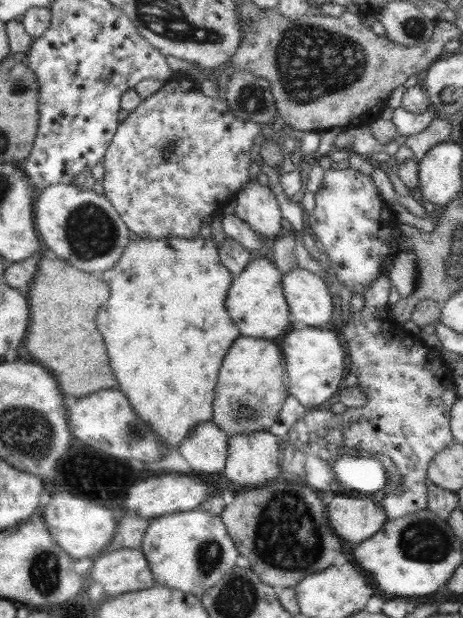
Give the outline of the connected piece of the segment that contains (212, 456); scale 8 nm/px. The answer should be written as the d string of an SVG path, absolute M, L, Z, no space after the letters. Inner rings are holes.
M213 421L199 424L178 445L193 475L223 473L228 450L228 436Z

